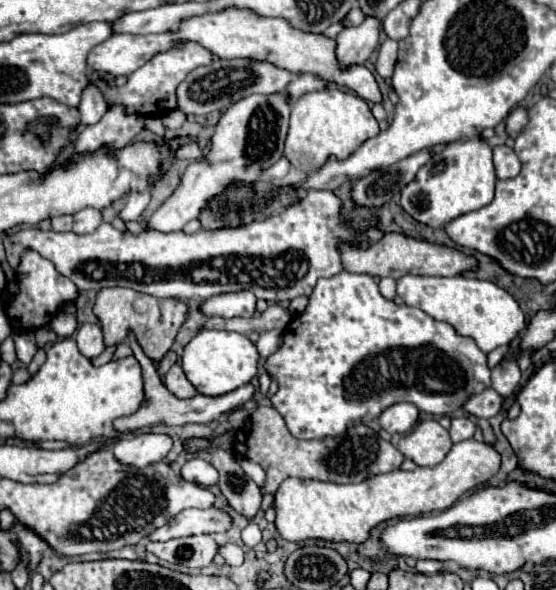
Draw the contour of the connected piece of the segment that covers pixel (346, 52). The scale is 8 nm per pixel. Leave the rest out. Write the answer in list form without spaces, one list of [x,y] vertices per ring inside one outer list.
[[[367,17],[359,27],[347,27],[337,35],[335,55],[341,69],[347,65],[361,65],[379,45],[379,19]]]

